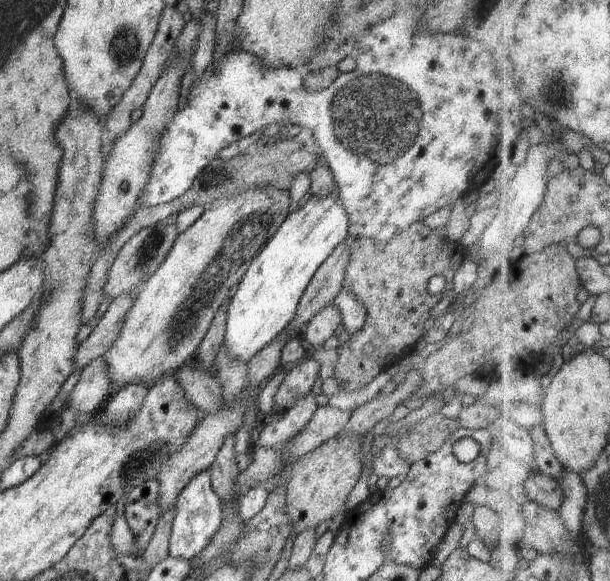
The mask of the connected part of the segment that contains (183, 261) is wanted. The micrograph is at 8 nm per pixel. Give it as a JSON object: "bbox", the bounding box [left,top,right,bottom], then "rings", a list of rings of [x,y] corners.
{"bbox":[103,186,291,388],"rings":[[[270,186],[251,189],[238,197],[217,199],[208,204],[205,213],[178,235],[168,257],[143,284],[123,319],[115,344],[103,356],[111,387],[125,388],[133,383],[150,386],[162,376],[175,374],[177,369],[193,360],[217,311],[231,297],[255,257],[290,215],[291,203],[287,190]]]}

